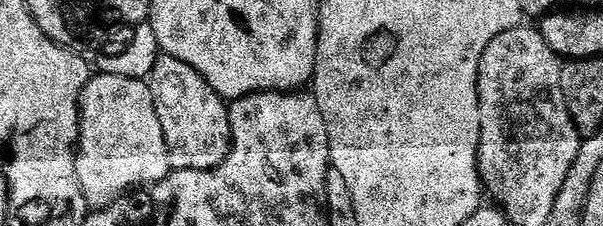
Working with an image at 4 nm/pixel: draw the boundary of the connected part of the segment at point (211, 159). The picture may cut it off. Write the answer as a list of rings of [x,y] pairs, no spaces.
[[[160,55],[149,78],[153,103],[157,107],[157,119],[161,119],[161,131],[165,131],[165,143],[169,147],[172,170],[209,171],[216,169],[231,150],[231,111],[228,102],[205,83],[205,79],[193,67]]]

